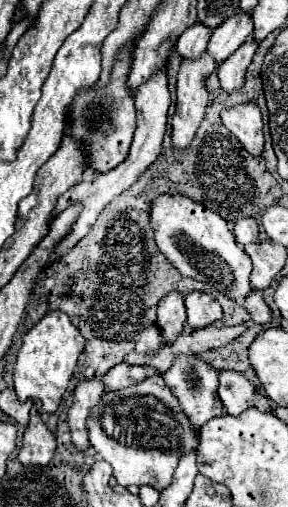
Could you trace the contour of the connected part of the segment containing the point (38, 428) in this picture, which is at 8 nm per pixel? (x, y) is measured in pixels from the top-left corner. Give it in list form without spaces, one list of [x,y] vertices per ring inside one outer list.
[[[37,402],[31,408],[31,420],[25,428],[23,446],[21,446],[17,458],[21,460],[21,464],[41,464],[41,466],[45,466],[53,458],[55,446],[57,446],[55,436],[43,424],[41,414],[39,414],[39,402]]]

